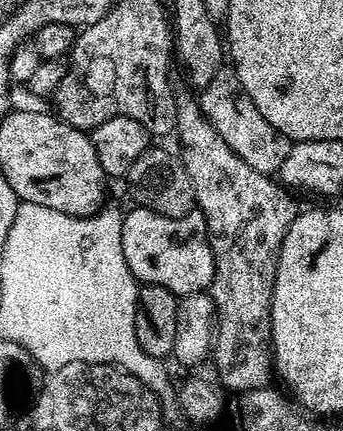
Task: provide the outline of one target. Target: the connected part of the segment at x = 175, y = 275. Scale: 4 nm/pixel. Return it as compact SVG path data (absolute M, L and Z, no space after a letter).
M139 205L133 208L122 221L122 253L134 278L141 284L162 285L162 289L170 289L178 297L207 292L214 277L214 253L210 249L204 214L193 209L186 217L166 217Z

